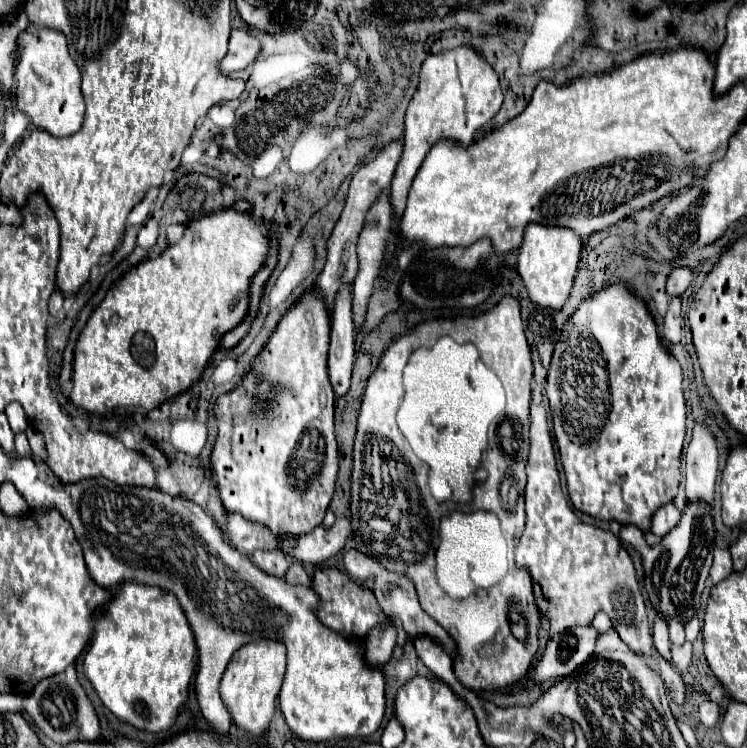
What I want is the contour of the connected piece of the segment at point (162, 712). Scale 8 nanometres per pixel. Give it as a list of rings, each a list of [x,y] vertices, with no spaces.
[[[126,582],[108,606],[94,616],[94,636],[84,656],[84,674],[96,688],[100,700],[120,720],[138,730],[162,732],[170,728],[188,700],[188,686],[196,672],[196,642],[190,622],[186,620],[174,594],[146,584]]]

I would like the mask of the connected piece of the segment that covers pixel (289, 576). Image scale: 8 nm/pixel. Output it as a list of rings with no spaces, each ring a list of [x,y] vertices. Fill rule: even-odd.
[[[294,562],[294,564],[288,568],[288,572],[286,572],[284,578],[286,578],[290,584],[302,584],[302,586],[310,586],[310,584],[312,584],[310,576],[306,574],[306,570],[302,568],[300,562]]]

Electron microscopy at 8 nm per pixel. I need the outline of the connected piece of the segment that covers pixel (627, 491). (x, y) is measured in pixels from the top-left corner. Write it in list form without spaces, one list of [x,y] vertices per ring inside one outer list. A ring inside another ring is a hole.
[[[622,284],[606,286],[588,296],[560,332],[546,378],[546,394],[552,408],[554,438],[574,508],[592,518],[634,524],[642,532],[648,532],[654,512],[672,502],[678,492],[680,454],[686,434],[686,404],[680,364],[660,342],[646,304]]]

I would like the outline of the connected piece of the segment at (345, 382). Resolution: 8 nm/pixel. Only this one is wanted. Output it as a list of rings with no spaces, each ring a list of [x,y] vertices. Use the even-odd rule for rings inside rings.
[[[344,288],[336,296],[332,314],[332,334],[328,352],[328,376],[336,398],[342,398],[350,388],[354,366],[354,322],[352,322],[352,288]]]

